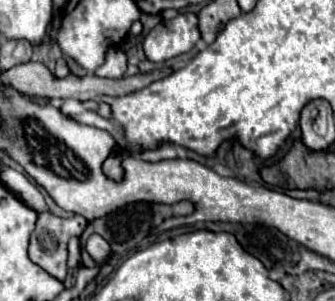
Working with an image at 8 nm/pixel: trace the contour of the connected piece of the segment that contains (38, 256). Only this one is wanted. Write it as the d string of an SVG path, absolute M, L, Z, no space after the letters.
M40 213L38 225L30 239L30 259L48 275L64 283L68 275L68 239L72 235L80 235L86 225L88 221L82 215L62 219L52 213Z

